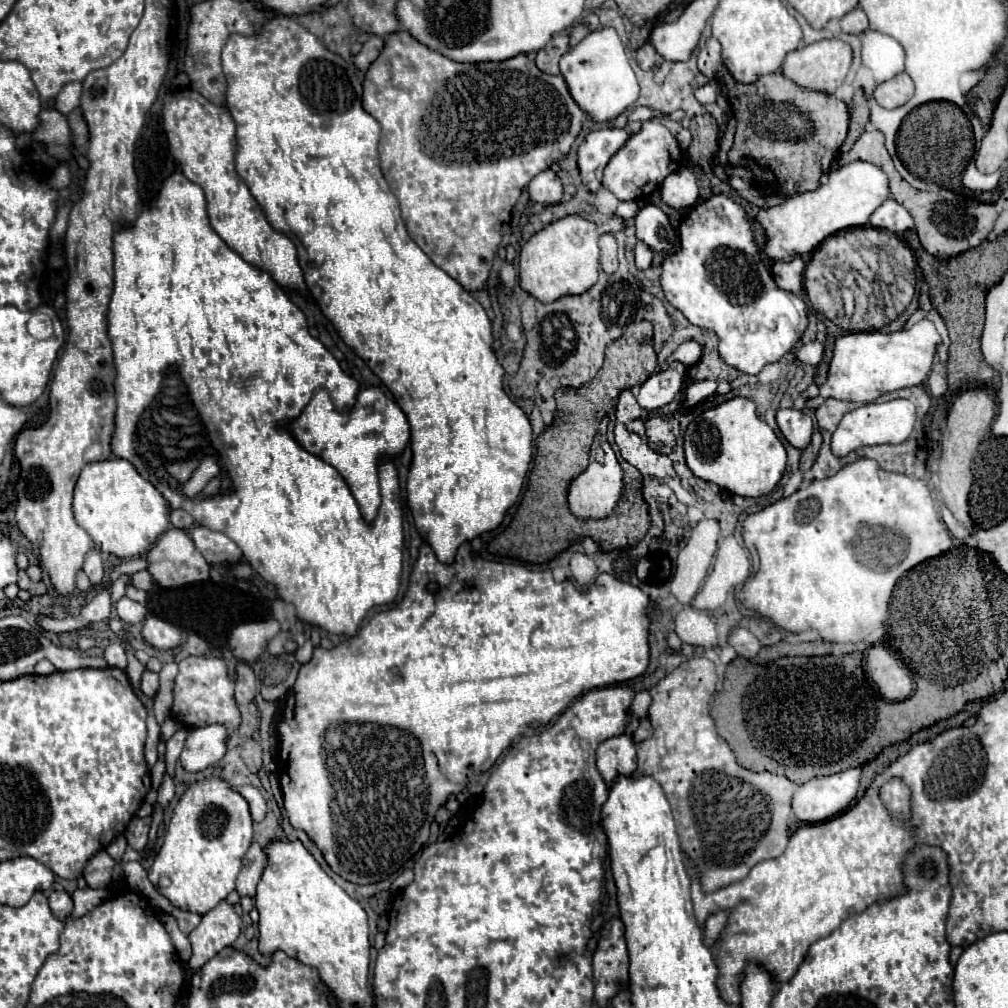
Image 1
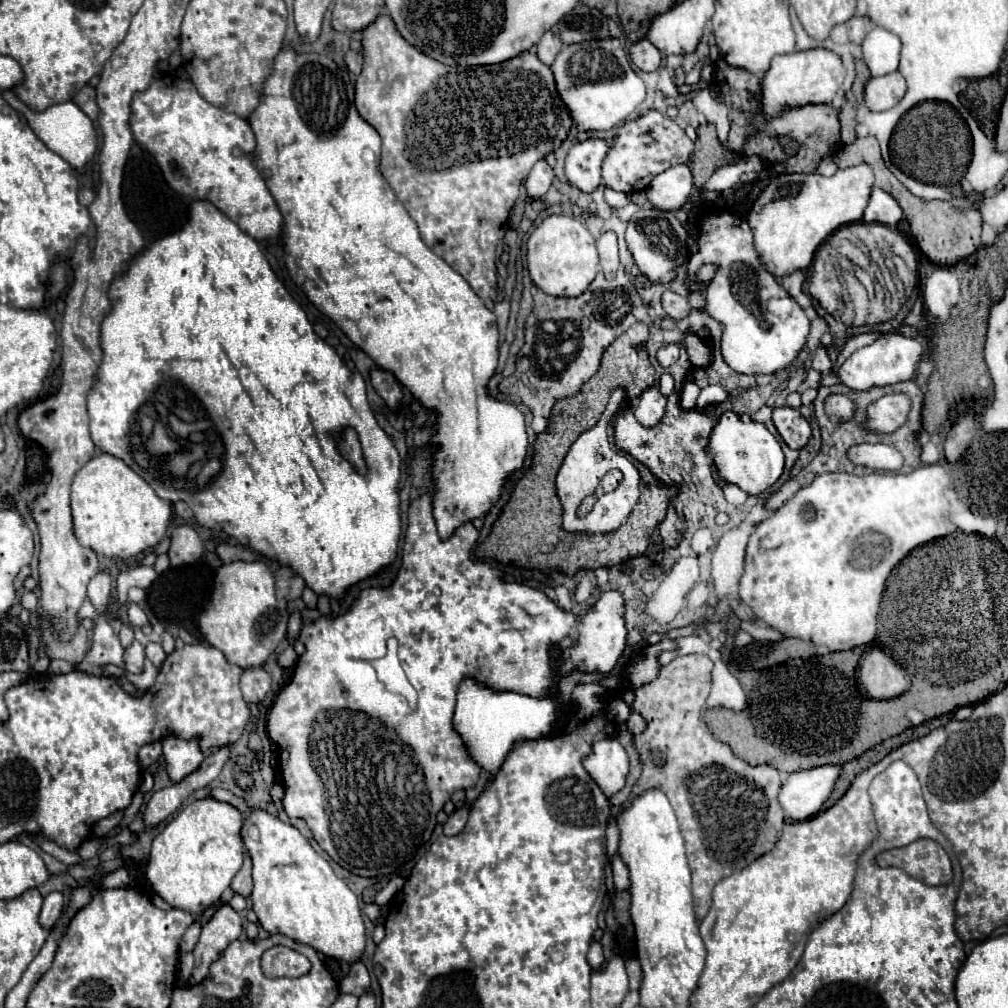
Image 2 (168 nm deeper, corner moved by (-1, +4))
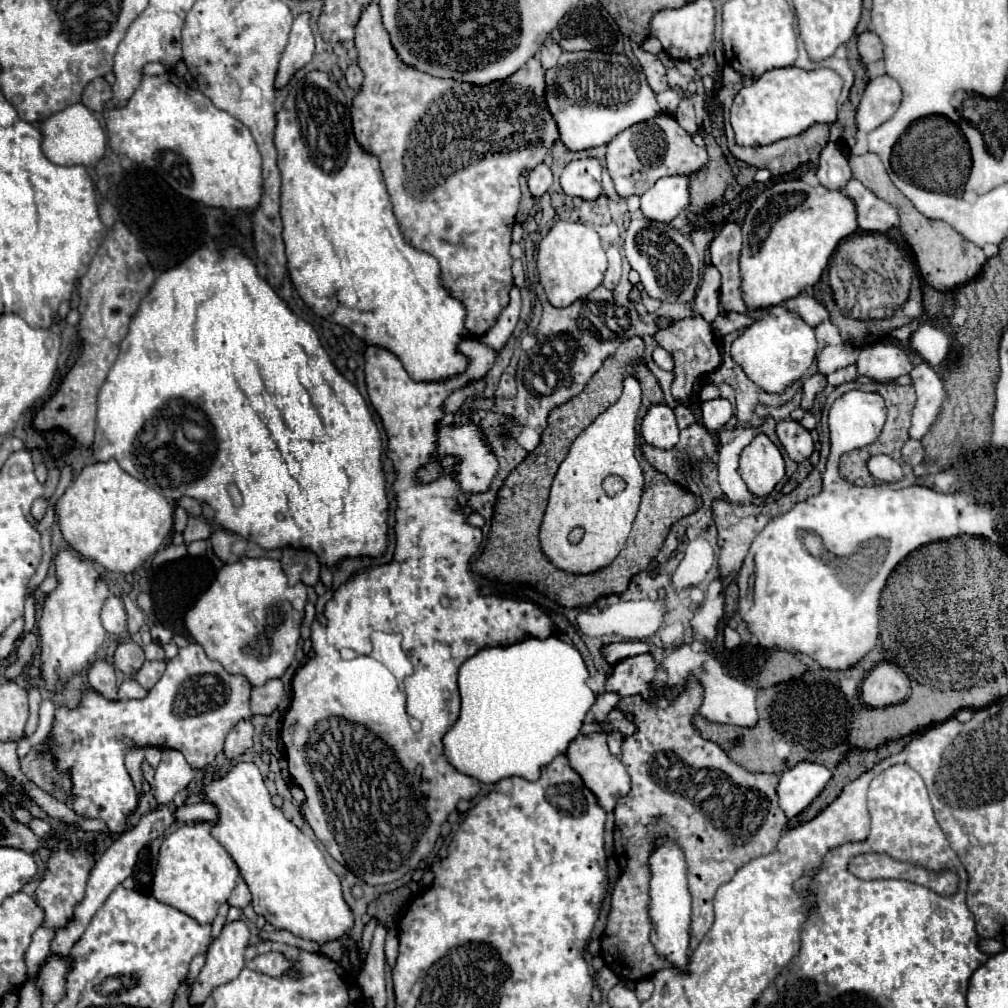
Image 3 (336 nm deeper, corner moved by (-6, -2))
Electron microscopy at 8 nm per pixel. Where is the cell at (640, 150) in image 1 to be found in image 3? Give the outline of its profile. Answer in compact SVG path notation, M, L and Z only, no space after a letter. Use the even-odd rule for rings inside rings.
M658 114L656 118L630 126L612 138L606 148L606 168L620 198L628 198L632 194L642 196L658 178L674 174L690 176L708 162L706 148L696 146L692 136L676 122L674 116L668 114Z

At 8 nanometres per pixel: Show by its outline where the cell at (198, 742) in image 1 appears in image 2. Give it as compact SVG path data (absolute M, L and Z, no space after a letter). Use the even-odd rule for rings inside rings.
M167 736L163 738L163 758L169 776L179 782L185 776L193 774L207 758L207 754L201 750L199 738L183 740L177 736Z

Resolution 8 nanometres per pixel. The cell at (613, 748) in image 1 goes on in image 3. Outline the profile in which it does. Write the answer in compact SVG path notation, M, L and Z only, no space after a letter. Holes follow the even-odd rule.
M584 724L580 736L568 746L566 756L568 756L568 762L570 762L572 770L580 774L580 778L586 784L586 788L592 790L592 794L598 800L598 804L606 812L612 812L614 806L616 806L616 802L618 802L618 798L622 798L624 794L628 794L628 790L630 790L628 772L624 770L624 764L616 756L610 754L608 744L606 744L606 732L602 732L598 726Z

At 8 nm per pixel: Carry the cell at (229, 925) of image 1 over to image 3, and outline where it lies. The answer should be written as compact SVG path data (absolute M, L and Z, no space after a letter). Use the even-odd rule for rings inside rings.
M242 920L224 926L222 934L210 946L206 954L206 964L192 986L192 1006L202 1006L216 986L226 984L240 974L240 970L244 968L244 950L248 946L248 938L248 926Z

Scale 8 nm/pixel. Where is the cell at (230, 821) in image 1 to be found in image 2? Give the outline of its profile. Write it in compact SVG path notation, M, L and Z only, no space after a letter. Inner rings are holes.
M207 796L187 804L153 840L145 870L153 890L179 910L193 916L203 914L215 900L221 898L243 864L245 844L241 828L243 814L227 802Z

